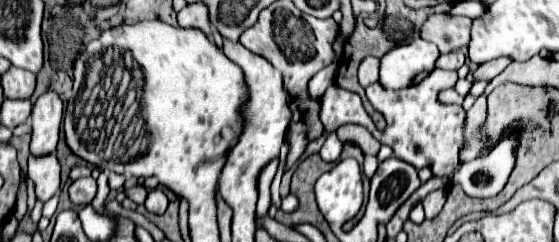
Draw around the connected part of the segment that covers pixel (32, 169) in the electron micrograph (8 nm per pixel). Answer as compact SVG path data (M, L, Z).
M54 154L30 156L26 174L34 182L36 200L40 202L48 202L60 188L60 164Z

